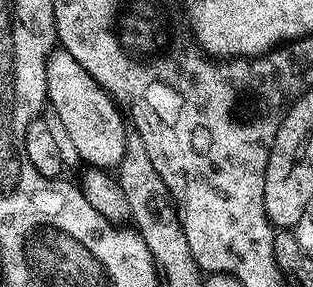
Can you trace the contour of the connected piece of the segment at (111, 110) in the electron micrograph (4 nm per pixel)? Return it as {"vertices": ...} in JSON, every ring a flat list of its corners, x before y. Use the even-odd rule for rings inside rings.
{"vertices":[[55,49,50,54,50,59,46,62,46,97,49,110,60,117,64,130,72,136,79,160,83,164,90,163,86,165,94,169,117,168,126,155,127,120,119,104,95,81,92,73,88,73,88,69,84,69,84,65,80,65,80,61,72,57,72,53]]}

